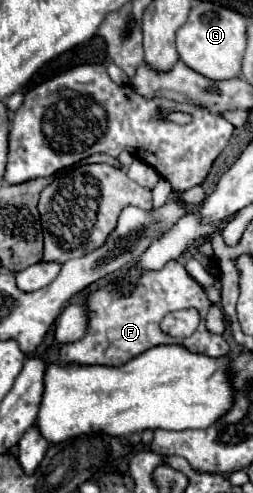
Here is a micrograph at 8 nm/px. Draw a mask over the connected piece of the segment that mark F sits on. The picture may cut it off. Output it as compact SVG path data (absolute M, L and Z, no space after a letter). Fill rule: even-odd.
M177 260L169 262L159 272L143 274L139 278L135 290L127 296L119 294L119 288L101 286L89 294L87 302L91 308L91 324L89 324L87 336L83 340L67 344L59 350L59 362L63 366L71 366L71 364L123 366L125 362L143 354L145 350L149 350L153 346L163 346L163 344L181 344L189 352L205 354L209 358L229 356L229 344L223 340L223 336L213 336L205 328L205 316L207 316L207 310L211 308L211 302L207 300L205 290L187 274L185 266ZM183 308L195 308L201 314L201 324L195 330L195 334L189 338L163 336L163 332L159 330L163 316L173 312L173 310L183 310Z

